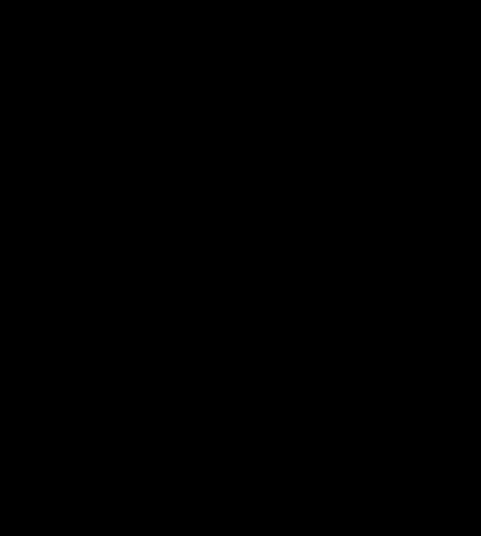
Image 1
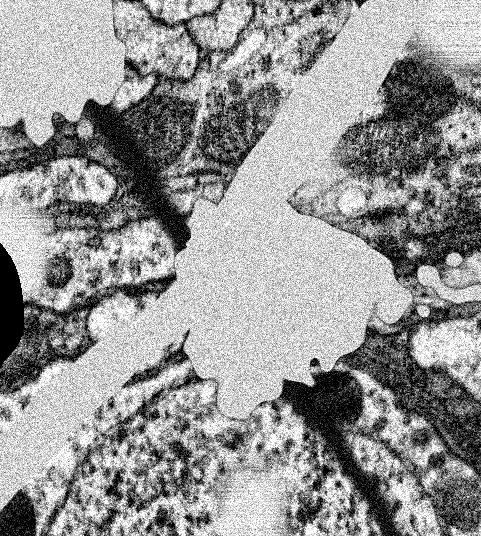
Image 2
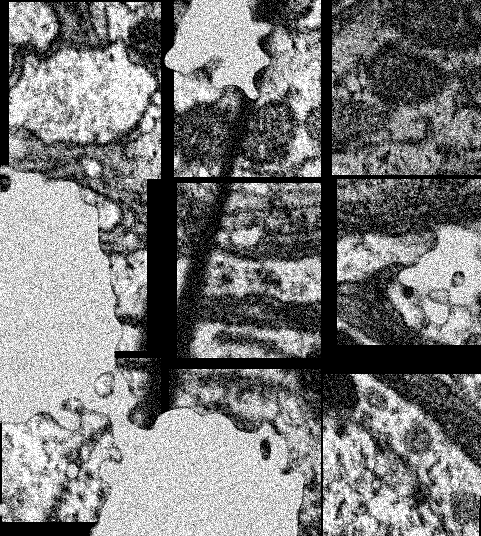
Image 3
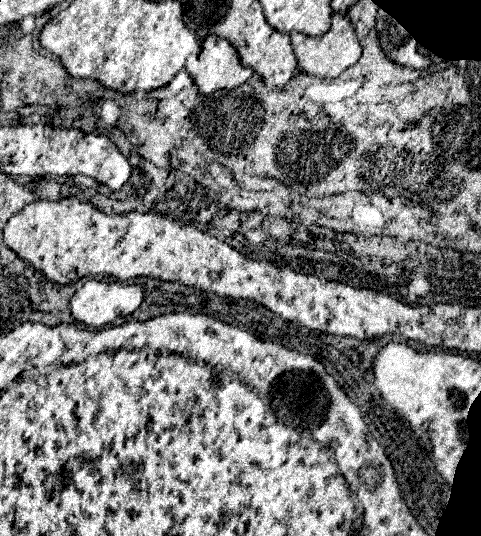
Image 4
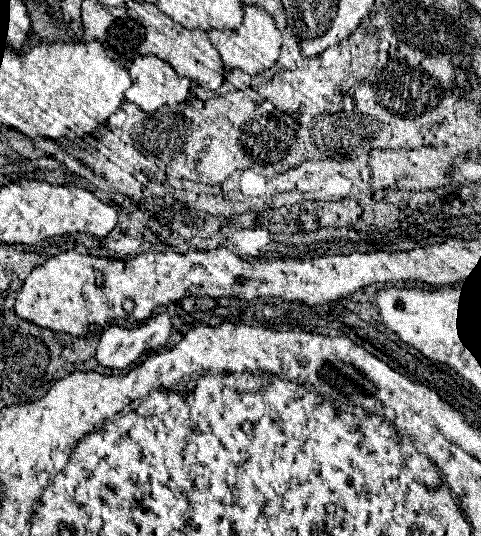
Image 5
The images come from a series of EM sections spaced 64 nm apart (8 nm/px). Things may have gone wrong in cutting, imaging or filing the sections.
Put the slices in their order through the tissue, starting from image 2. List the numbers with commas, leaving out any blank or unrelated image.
2, 4, 3, 5

